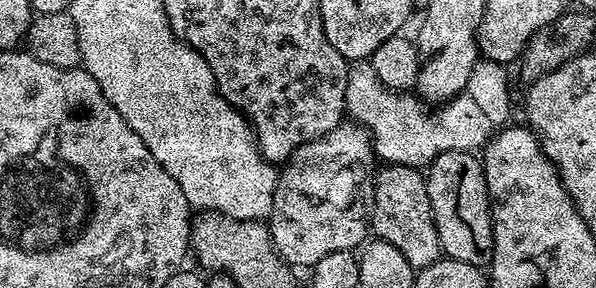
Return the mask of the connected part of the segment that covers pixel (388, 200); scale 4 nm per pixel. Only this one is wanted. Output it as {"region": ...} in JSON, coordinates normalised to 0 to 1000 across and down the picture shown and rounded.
{"region":[[[651,569],[629,601],[621,792],[629,830],[654,840],[654,854],[663,854],[695,938],[742,899],[735,799],[721,729],[715,611],[706,587],[688,573]]]}

